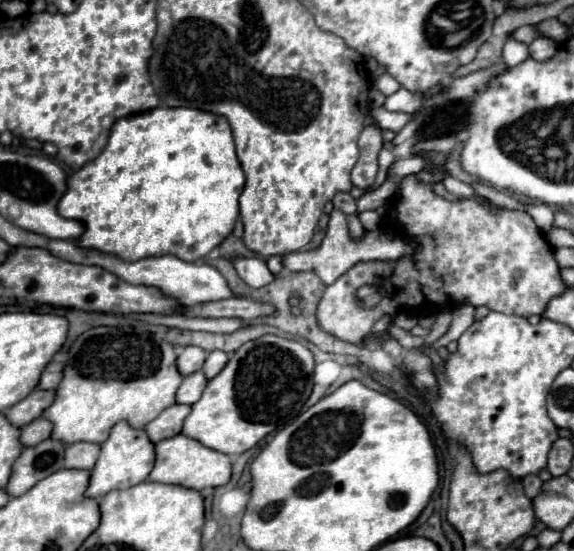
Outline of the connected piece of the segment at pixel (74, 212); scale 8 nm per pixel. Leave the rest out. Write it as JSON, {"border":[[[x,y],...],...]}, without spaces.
{"border":[[[153,108],[143,114],[121,118],[113,124],[103,152],[95,160],[87,162],[83,168],[79,168],[67,178],[67,190],[65,190],[65,196],[61,196],[61,200],[57,202],[57,212],[63,218],[83,222],[85,230],[77,238],[77,244],[81,248],[89,248],[89,250],[95,248],[105,254],[115,254],[117,258],[121,258],[125,262],[137,262],[141,258],[161,256],[161,254],[175,254],[177,258],[185,260],[185,262],[195,262],[195,260],[207,256],[215,246],[219,246],[231,234],[235,220],[239,216],[239,196],[243,192],[243,186],[245,186],[245,176],[243,176],[243,170],[241,170],[239,160],[235,156],[231,128],[223,116],[213,116],[209,112],[195,110],[195,108]]]}

